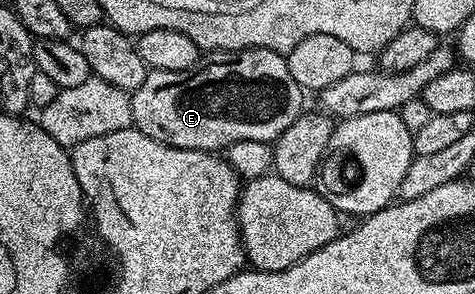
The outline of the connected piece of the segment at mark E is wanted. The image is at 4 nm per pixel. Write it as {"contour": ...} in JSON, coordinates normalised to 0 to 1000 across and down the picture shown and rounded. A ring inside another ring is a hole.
{"contour":[[[522,160],[509,173],[459,173],[442,214],[425,211],[402,241],[326,241],[278,310],[280,422],[309,466],[396,514],[463,517],[499,480],[549,480],[573,490],[638,388],[634,347],[644,313],[613,262],[606,197],[594,177]]]}

